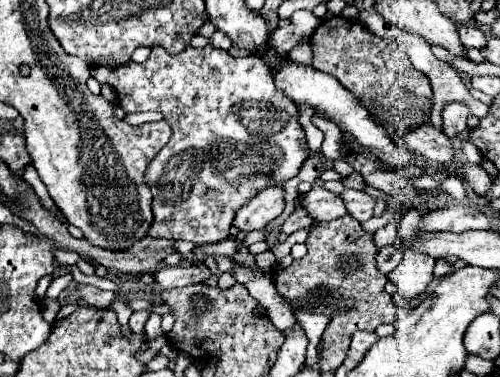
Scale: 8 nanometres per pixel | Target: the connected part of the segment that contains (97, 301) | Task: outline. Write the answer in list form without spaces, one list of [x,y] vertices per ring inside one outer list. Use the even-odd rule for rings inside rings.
[[[79,285],[77,293],[87,301],[87,305],[97,307],[97,309],[109,309],[111,303],[115,301],[115,295],[111,291],[101,291],[91,285]]]

